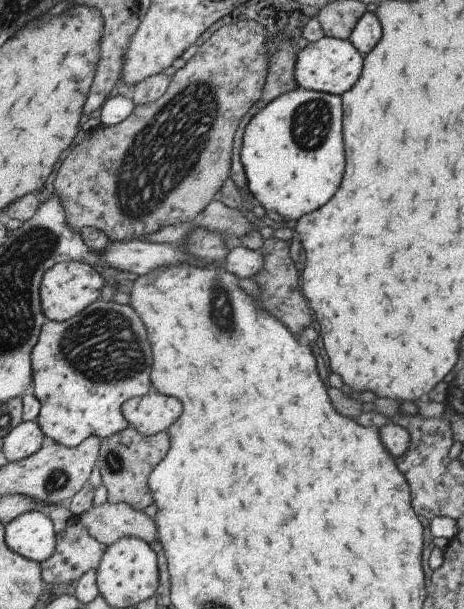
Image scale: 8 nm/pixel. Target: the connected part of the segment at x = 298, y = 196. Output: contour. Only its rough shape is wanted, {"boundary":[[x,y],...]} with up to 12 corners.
{"boundary":[[295,87],[247,123],[240,163],[270,219],[343,175],[340,96]]}

